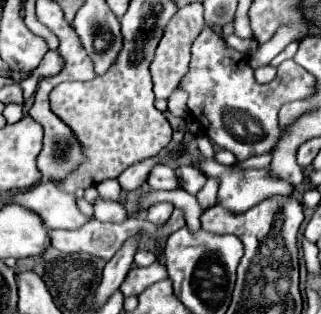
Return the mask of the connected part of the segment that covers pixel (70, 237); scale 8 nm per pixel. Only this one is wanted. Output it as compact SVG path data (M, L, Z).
M176 209L176 211L172 213L170 221L168 221L164 227L160 227L160 229L158 229L156 225L148 223L148 221L140 221L140 219L134 219L134 217L128 217L128 219L122 221L122 223L102 223L102 221L92 219L88 225L76 229L76 231L52 231L52 233L50 233L50 239L52 239L52 247L60 249L62 253L88 253L88 255L96 255L96 257L102 257L102 259L108 261L108 259L112 259L114 253L122 247L122 243L124 243L128 237L136 235L138 231L144 231L144 235L150 235L150 237L154 237L154 239L160 239L160 237L172 235L174 231L182 229L184 225L186 225L184 211L182 211L182 209Z

